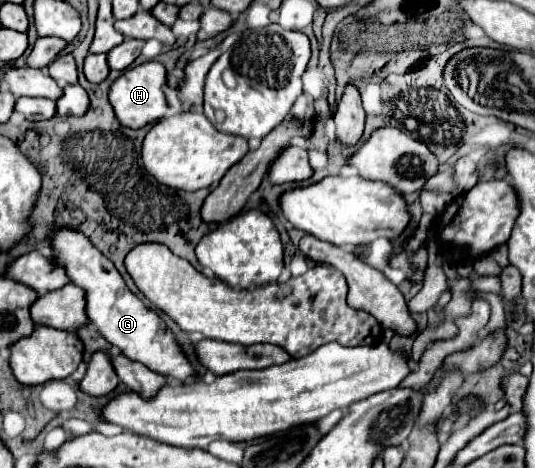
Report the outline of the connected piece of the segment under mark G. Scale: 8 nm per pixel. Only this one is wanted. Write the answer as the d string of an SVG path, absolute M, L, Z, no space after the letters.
M57 229L51 237L51 247L57 265L65 267L69 279L87 291L87 317L111 345L119 347L125 357L147 365L159 375L173 375L179 381L197 377L197 371L189 363L181 345L175 341L171 329L151 307L147 307L135 293L127 289L115 265L101 255L99 249L93 249L83 233Z

